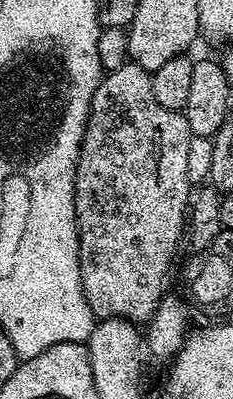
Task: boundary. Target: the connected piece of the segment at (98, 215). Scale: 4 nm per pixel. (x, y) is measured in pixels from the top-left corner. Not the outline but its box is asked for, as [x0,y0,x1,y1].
[75,60,191,324]

